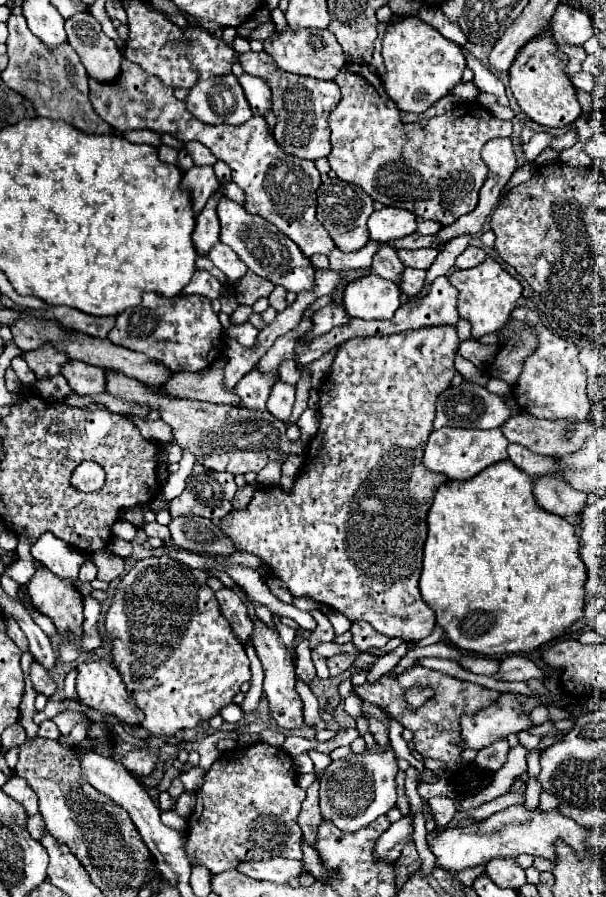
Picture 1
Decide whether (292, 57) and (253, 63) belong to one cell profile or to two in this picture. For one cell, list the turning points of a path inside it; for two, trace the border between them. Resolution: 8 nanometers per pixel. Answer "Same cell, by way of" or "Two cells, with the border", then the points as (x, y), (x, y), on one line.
Two cells, with the border (264, 51), (272, 56), (274, 62), (280, 68), (283, 68), (283, 71), (293, 72), (295, 75), (311, 76), (315, 77), (315, 79), (334, 81)

